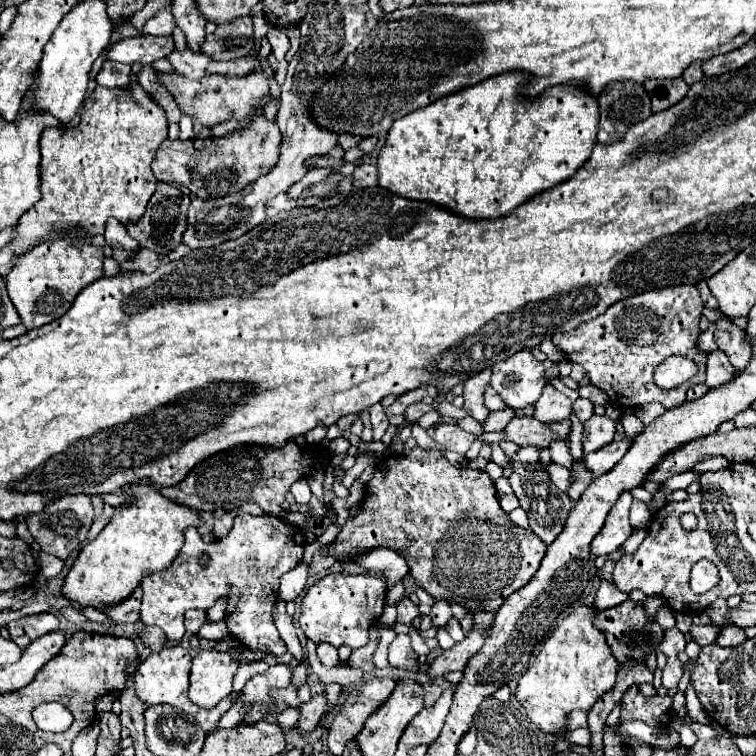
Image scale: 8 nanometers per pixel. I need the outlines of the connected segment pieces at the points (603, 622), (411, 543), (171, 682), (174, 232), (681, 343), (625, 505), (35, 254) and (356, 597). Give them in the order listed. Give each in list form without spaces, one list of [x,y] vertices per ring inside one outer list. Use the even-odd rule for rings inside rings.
[[[630,599],[600,611],[594,623],[598,623],[598,629],[606,635],[620,665],[624,665],[630,655],[632,659],[644,661],[644,655],[652,651],[652,643],[660,643],[662,639],[660,625],[648,625],[642,607]]]
[[[414,447],[414,449],[412,449],[410,453],[406,453],[406,455],[390,455],[390,457],[382,459],[382,461],[378,461],[376,473],[374,473],[372,481],[366,485],[366,497],[364,497],[362,503],[360,503],[360,513],[358,513],[356,517],[352,517],[352,519],[346,521],[346,525],[342,527],[342,531],[340,531],[338,537],[336,537],[336,543],[334,543],[332,547],[328,547],[328,555],[336,557],[336,559],[342,559],[342,555],[344,555],[344,559],[350,559],[352,555],[358,555],[360,551],[366,551],[366,549],[372,549],[372,547],[380,547],[380,545],[398,551],[398,553],[406,559],[406,563],[408,563],[408,567],[410,567],[410,575],[412,575],[412,577],[416,579],[416,583],[418,583],[422,589],[426,589],[434,599],[456,601],[458,605],[462,605],[462,607],[466,607],[466,609],[474,609],[474,611],[476,611],[476,609],[498,611],[500,605],[502,605],[512,593],[516,593],[518,589],[522,589],[522,587],[534,577],[534,573],[538,571],[540,561],[544,559],[546,549],[548,549],[548,545],[542,543],[542,539],[536,539],[536,535],[534,535],[530,529],[522,529],[522,527],[514,525],[514,523],[510,521],[508,513],[502,511],[502,507],[500,507],[500,503],[498,503],[498,497],[496,497],[496,487],[494,487],[494,483],[492,483],[492,479],[488,477],[486,471],[482,471],[482,469],[472,469],[470,465],[456,467],[456,465],[452,465],[440,451],[436,451],[436,449],[426,451],[426,449],[420,449],[420,447]]]
[[[172,645],[172,647],[164,647],[160,653],[156,655],[148,655],[142,665],[138,667],[138,673],[136,673],[136,679],[134,679],[134,685],[136,685],[136,695],[146,701],[148,705],[154,705],[154,703],[168,703],[168,705],[174,705],[186,713],[192,713],[198,721],[198,725],[210,733],[218,727],[218,721],[222,719],[222,715],[232,707],[236,695],[228,695],[226,699],[222,699],[222,703],[218,703],[218,707],[212,707],[212,709],[204,709],[204,707],[198,707],[196,703],[190,703],[186,691],[188,691],[188,675],[190,675],[190,665],[192,665],[192,655],[188,653],[188,649],[184,649],[182,645]]]
[[[158,183],[158,189],[152,195],[142,219],[136,219],[134,223],[128,223],[126,229],[128,229],[130,237],[134,237],[140,243],[140,247],[146,247],[146,249],[152,249],[160,255],[166,255],[182,243],[182,233],[186,229],[188,205],[190,205],[190,197],[184,195],[180,189],[176,189],[168,183]]]
[[[694,285],[664,287],[664,289],[656,289],[656,291],[648,291],[648,293],[640,293],[640,295],[622,299],[622,301],[610,305],[606,309],[606,313],[598,315],[596,319],[580,323],[574,331],[554,335],[552,341],[554,341],[554,345],[558,345],[566,353],[566,357],[570,361],[580,363],[586,369],[586,375],[590,377],[592,385],[602,389],[610,397],[610,403],[614,407],[632,409],[632,407],[646,405],[646,403],[652,403],[652,401],[662,403],[666,409],[668,407],[678,407],[678,405],[682,405],[686,401],[686,391],[692,385],[706,381],[706,355],[708,353],[700,353],[698,351],[698,339],[702,335],[702,329],[700,329],[702,309],[704,309],[704,303],[702,303],[700,293],[698,293],[698,289]],[[674,353],[692,357],[700,365],[700,371],[698,371],[696,377],[692,377],[690,381],[686,381],[684,385],[680,385],[676,389],[660,389],[654,383],[654,379],[652,379],[654,367],[660,361],[664,361],[668,355],[674,355]]]
[[[624,491],[616,505],[610,509],[604,527],[600,529],[600,533],[594,537],[592,541],[592,555],[610,555],[614,551],[618,551],[618,547],[630,537],[632,527],[628,521],[628,511],[632,505],[634,497],[630,491]]]
[[[48,239],[38,243],[24,255],[14,255],[14,267],[4,279],[10,301],[14,303],[26,329],[36,329],[62,317],[86,285],[104,277],[102,263],[104,253],[100,247],[74,239]]]
[[[326,575],[306,591],[304,635],[314,643],[330,643],[334,647],[350,645],[358,649],[368,643],[370,627],[380,619],[386,599],[386,581],[378,575]]]

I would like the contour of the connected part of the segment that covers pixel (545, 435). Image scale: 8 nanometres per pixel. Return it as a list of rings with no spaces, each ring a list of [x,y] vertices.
[[[514,417],[502,433],[504,439],[516,445],[532,443],[544,449],[552,439],[566,439],[566,435],[570,433],[570,421],[566,419],[562,423],[550,423],[550,427],[546,427],[546,423],[538,423],[538,419],[534,417]]]

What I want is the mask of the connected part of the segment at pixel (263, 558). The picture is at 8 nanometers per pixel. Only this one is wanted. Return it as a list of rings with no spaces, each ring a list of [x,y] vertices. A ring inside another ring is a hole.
[[[242,513],[234,519],[232,531],[212,543],[204,543],[202,535],[194,527],[188,527],[184,535],[184,547],[174,559],[174,565],[142,579],[140,587],[144,591],[144,597],[140,607],[140,619],[146,625],[160,627],[168,635],[168,639],[180,641],[182,615],[188,609],[210,609],[218,597],[230,597],[230,605],[224,617],[230,635],[240,639],[248,649],[264,649],[276,657],[282,657],[288,649],[274,625],[272,607],[278,599],[280,575],[302,561],[302,529],[274,515],[256,517],[250,513]],[[202,553],[210,555],[210,563],[206,567],[198,563],[198,557]]]

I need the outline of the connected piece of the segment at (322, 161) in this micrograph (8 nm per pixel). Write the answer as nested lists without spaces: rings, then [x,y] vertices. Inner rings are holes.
[[[334,147],[334,151],[330,151],[330,155],[316,155],[314,159],[306,159],[306,167],[314,169],[314,167],[328,167],[328,169],[338,169],[344,165],[344,149],[342,147]]]

